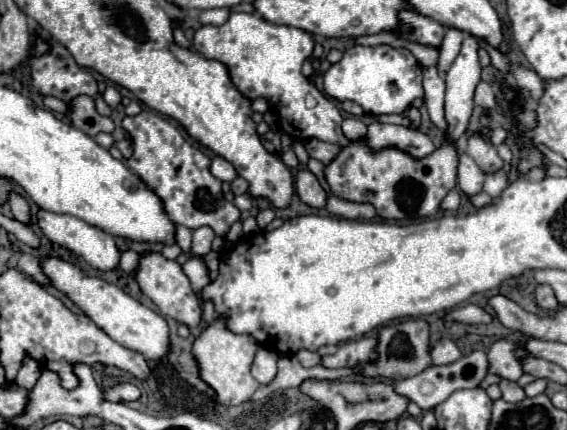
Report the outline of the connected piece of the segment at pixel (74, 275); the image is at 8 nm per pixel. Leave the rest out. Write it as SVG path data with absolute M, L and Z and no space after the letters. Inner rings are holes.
M42 257L40 267L44 275L50 279L50 285L64 293L74 305L78 305L104 333L108 333L116 343L142 353L146 359L160 359L168 353L168 325L164 317L144 307L140 301L132 299L120 287L84 273L80 267L60 259L60 257Z

